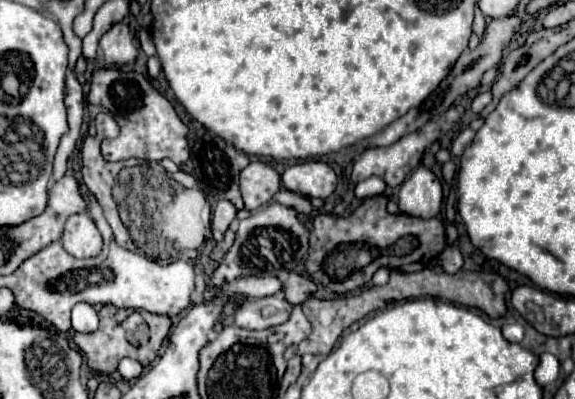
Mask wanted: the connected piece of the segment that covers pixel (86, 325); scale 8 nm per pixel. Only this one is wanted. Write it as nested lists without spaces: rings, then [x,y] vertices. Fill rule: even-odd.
[[[79,302],[73,308],[71,322],[73,322],[73,328],[77,332],[93,332],[93,330],[97,330],[97,326],[99,326],[97,308],[91,306],[91,304],[87,304],[87,302]]]

